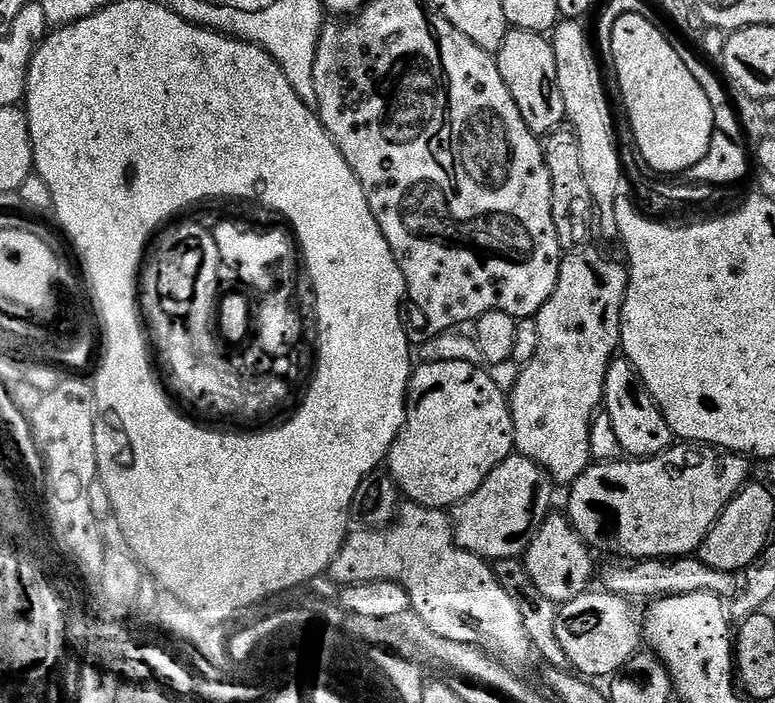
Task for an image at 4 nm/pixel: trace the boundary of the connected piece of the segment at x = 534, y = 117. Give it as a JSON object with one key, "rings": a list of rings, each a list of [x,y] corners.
{"rings":[[[512,28],[495,57],[502,82],[506,82],[526,126],[530,126],[530,130],[537,134],[561,127],[566,117],[562,89],[558,86],[558,58],[554,58],[551,39],[539,32]]]}

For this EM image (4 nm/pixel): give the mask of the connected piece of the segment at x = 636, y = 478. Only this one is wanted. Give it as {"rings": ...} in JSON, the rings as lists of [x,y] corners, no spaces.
{"rings":[[[676,442],[671,448],[667,448],[662,454],[649,456],[647,458],[621,458],[608,463],[593,463],[586,469],[581,476],[570,486],[572,492],[568,496],[568,509],[566,515],[572,521],[572,527],[576,529],[584,540],[584,543],[593,550],[601,548],[604,552],[613,552],[620,558],[631,558],[638,560],[663,560],[665,558],[675,558],[678,556],[693,555],[703,544],[704,540],[710,534],[710,530],[716,525],[716,519],[724,513],[724,508],[728,505],[740,489],[749,483],[748,464],[749,457],[741,456],[738,452],[729,452],[722,448],[713,448],[710,444],[693,444],[691,442]]]}

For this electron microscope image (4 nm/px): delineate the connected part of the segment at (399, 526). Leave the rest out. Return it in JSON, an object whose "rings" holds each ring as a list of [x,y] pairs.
{"rings":[[[408,502],[401,507],[391,526],[365,527],[363,531],[353,531],[332,560],[330,576],[333,576],[340,586],[373,584],[379,580],[400,584],[406,594],[410,594],[411,611],[416,612],[418,618],[422,618],[422,622],[430,630],[434,630],[434,634],[475,644],[508,662],[528,660],[534,656],[532,638],[526,628],[526,622],[523,621],[522,610],[518,610],[518,602],[514,602],[514,598],[510,598],[510,594],[506,594],[504,587],[496,580],[495,567],[489,561],[456,545],[452,517],[447,511],[424,508],[421,504]]]}

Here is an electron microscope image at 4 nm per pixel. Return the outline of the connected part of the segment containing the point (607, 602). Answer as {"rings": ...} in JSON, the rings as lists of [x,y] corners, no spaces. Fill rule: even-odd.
{"rings":[[[589,590],[578,594],[578,598],[573,600],[565,600],[559,605],[558,608],[558,626],[556,627],[556,633],[558,634],[558,642],[562,646],[562,650],[566,650],[566,656],[568,658],[568,663],[581,677],[584,678],[596,678],[592,676],[605,676],[605,678],[611,678],[624,669],[624,665],[636,655],[637,652],[641,651],[642,648],[642,616],[638,611],[636,613],[637,605],[633,603],[631,599],[625,598],[623,596],[616,596],[613,592],[606,592],[603,590]]]}

